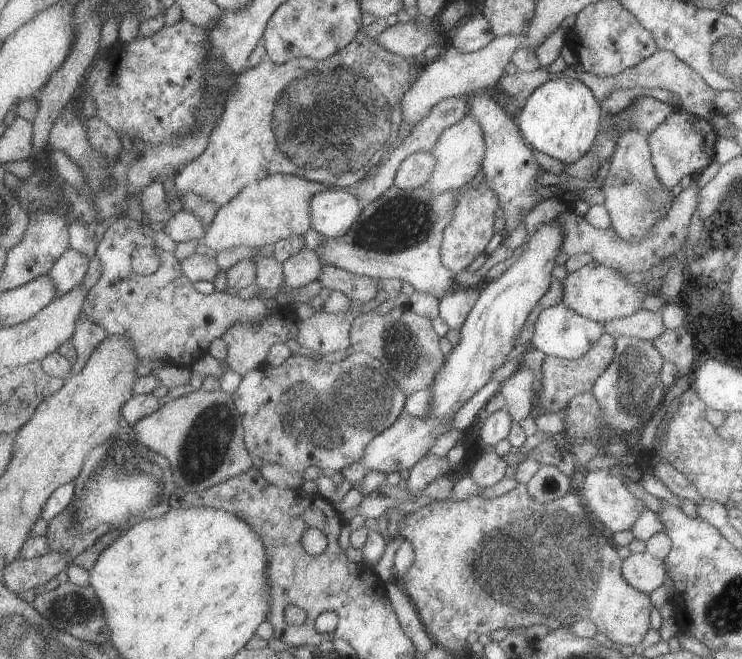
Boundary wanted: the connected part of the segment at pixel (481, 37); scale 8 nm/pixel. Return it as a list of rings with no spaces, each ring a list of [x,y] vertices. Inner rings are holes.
[[[475,14],[464,24],[448,33],[451,44],[463,53],[475,53],[495,40],[491,22],[484,15]]]

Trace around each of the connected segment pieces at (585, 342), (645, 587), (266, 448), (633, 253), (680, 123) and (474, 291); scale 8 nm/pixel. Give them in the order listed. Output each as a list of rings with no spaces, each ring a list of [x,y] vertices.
[[[562,303],[545,308],[539,312],[534,323],[530,348],[539,350],[545,355],[563,359],[581,359],[589,348],[604,334],[603,326],[589,318],[580,316]]]
[[[631,553],[621,562],[620,572],[629,587],[650,595],[665,582],[665,566],[651,554]]]
[[[355,351],[344,361],[333,364],[326,364],[319,360],[316,361],[301,356],[299,353],[292,353],[280,366],[276,366],[275,368],[271,368],[269,365],[249,370],[247,374],[242,376],[242,381],[238,389],[234,392],[234,396],[237,409],[241,412],[241,416],[243,416],[245,442],[252,457],[258,457],[263,463],[279,464],[279,466],[283,466],[289,472],[303,472],[309,466],[317,466],[328,473],[345,470],[345,468],[361,462],[363,456],[365,456],[365,448],[369,447],[369,442],[373,438],[380,436],[383,432],[388,431],[389,428],[393,427],[393,424],[396,424],[397,420],[401,418],[401,412],[405,410],[408,400],[408,396],[403,392],[403,388],[393,380],[389,371],[381,363],[381,360],[378,360],[365,351]]]
[[[695,178],[695,180],[691,180],[691,184],[687,188],[684,188],[674,197],[672,200],[672,204],[668,209],[667,214],[663,214],[651,228],[649,228],[649,232],[645,234],[645,238],[641,238],[641,240],[637,240],[637,242],[627,242],[627,240],[621,240],[619,236],[612,230],[609,229],[597,229],[593,228],[584,217],[580,218],[579,216],[575,216],[573,212],[571,212],[571,206],[569,206],[565,212],[560,214],[558,217],[559,222],[563,224],[563,228],[565,228],[565,238],[564,244],[561,247],[561,253],[567,254],[568,256],[580,255],[581,253],[586,253],[593,258],[594,263],[610,267],[621,274],[629,274],[629,272],[637,272],[639,274],[647,273],[649,268],[653,268],[661,258],[665,258],[665,256],[669,256],[669,254],[678,253],[681,247],[681,242],[686,237],[688,225],[691,219],[693,212],[695,211],[695,206],[697,206],[697,202],[699,202],[699,196],[697,196],[697,192],[699,192],[699,188],[695,185],[695,182],[699,178]]]
[[[682,108],[669,114],[651,133],[647,134],[650,162],[662,189],[670,192],[684,175],[693,175],[714,160],[714,145],[719,138],[707,118],[697,117]]]
[[[486,279],[477,286],[451,292],[449,296],[440,299],[440,318],[450,329],[460,331],[463,328],[463,324],[468,321],[471,310],[475,307],[485,288],[485,283],[490,282],[492,280]]]

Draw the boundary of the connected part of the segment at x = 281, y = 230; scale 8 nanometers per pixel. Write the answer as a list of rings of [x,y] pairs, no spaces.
[[[285,174],[253,181],[240,195],[220,207],[208,235],[202,239],[200,245],[205,251],[218,253],[239,246],[261,249],[295,234],[305,237],[313,229],[311,200],[315,194],[326,188],[324,184],[313,180]]]

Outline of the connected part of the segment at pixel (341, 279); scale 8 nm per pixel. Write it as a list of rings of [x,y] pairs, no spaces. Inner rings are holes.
[[[326,264],[319,282],[322,287],[331,291],[343,292],[353,303],[369,303],[380,292],[378,281]]]

